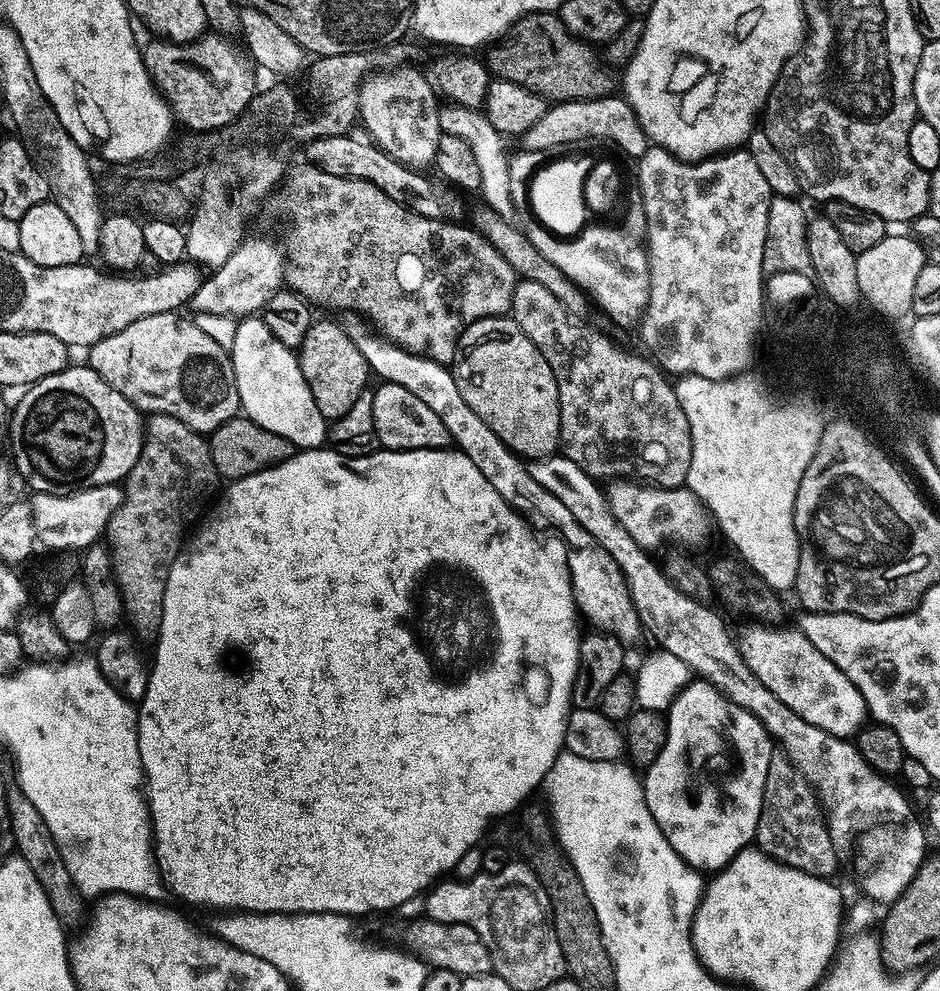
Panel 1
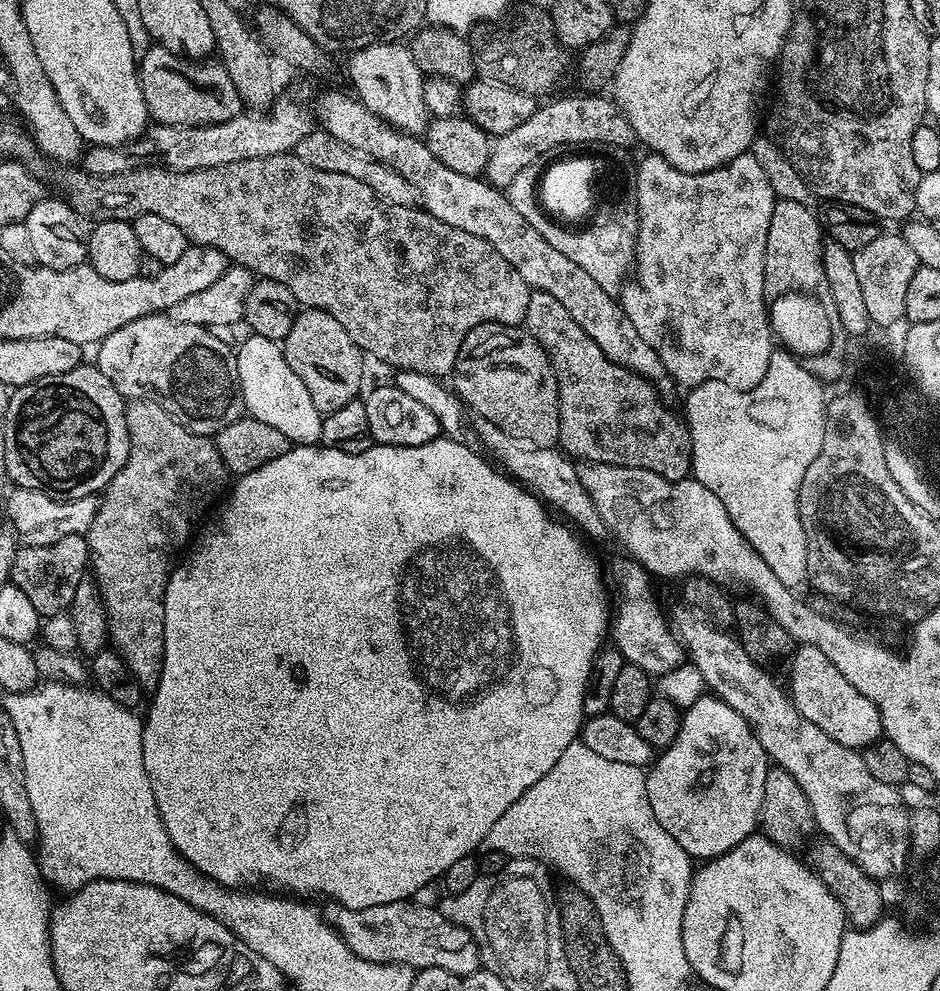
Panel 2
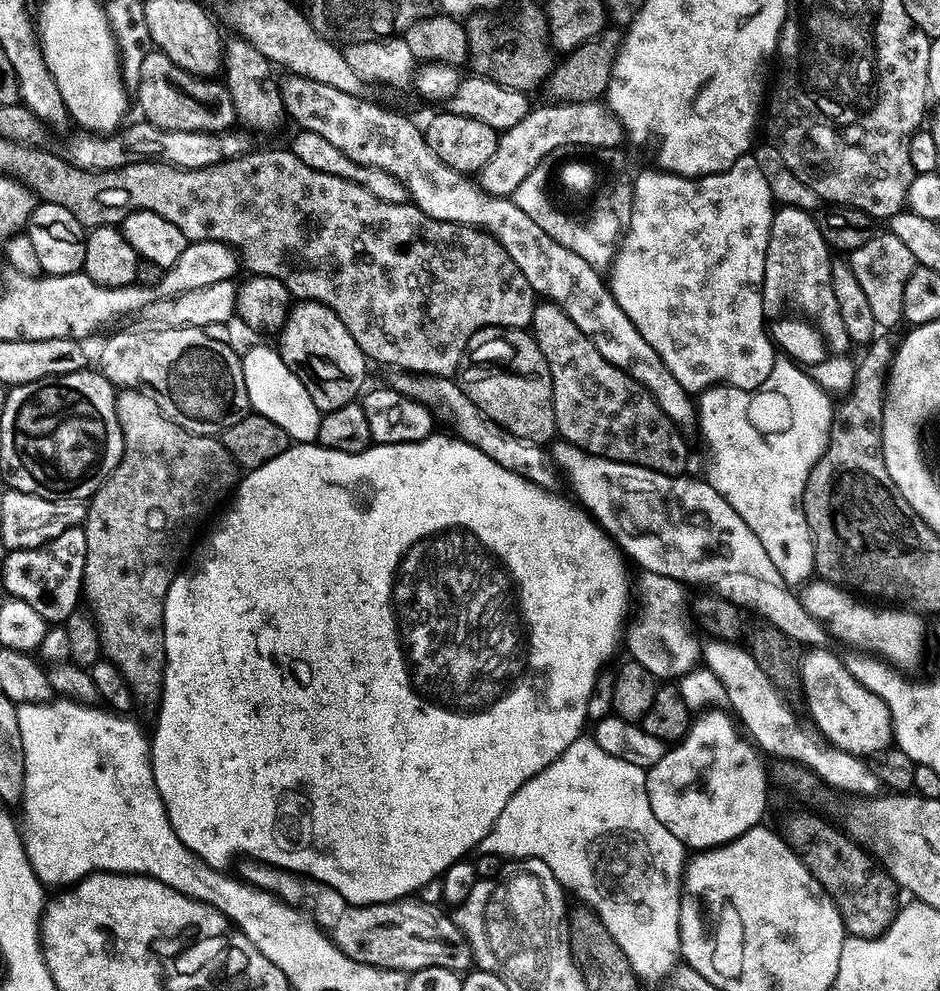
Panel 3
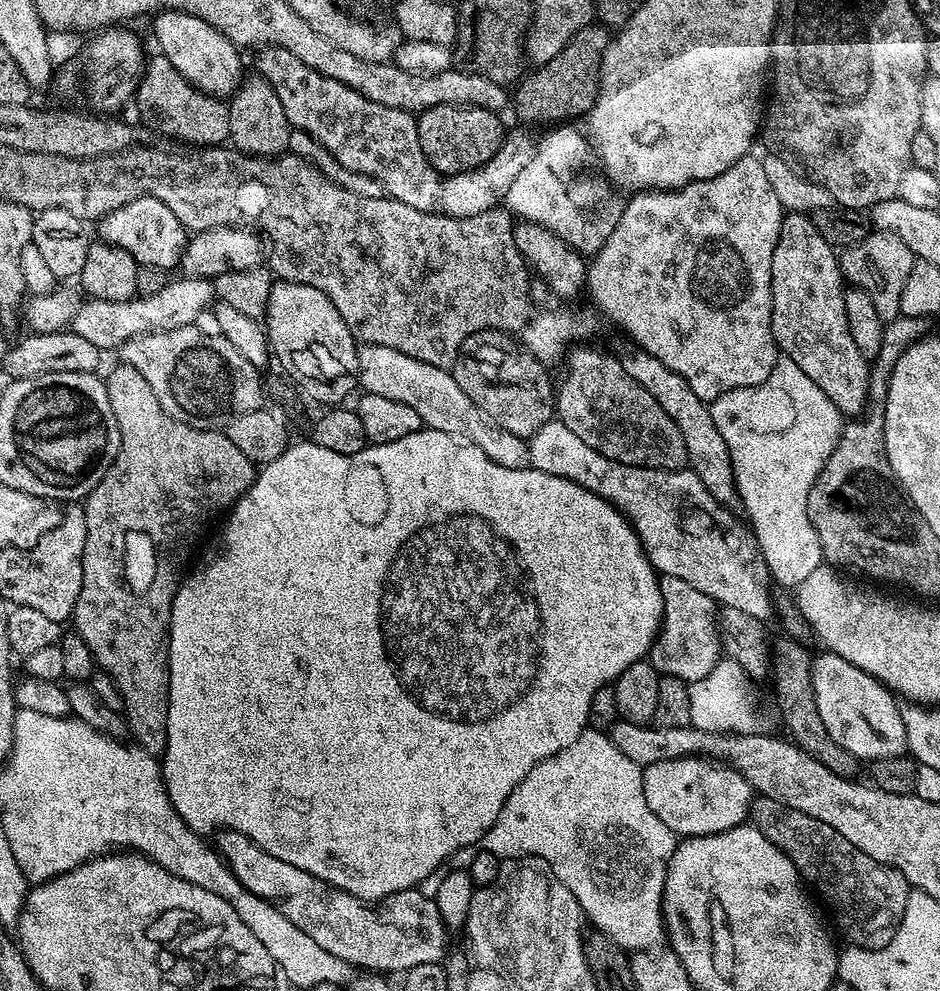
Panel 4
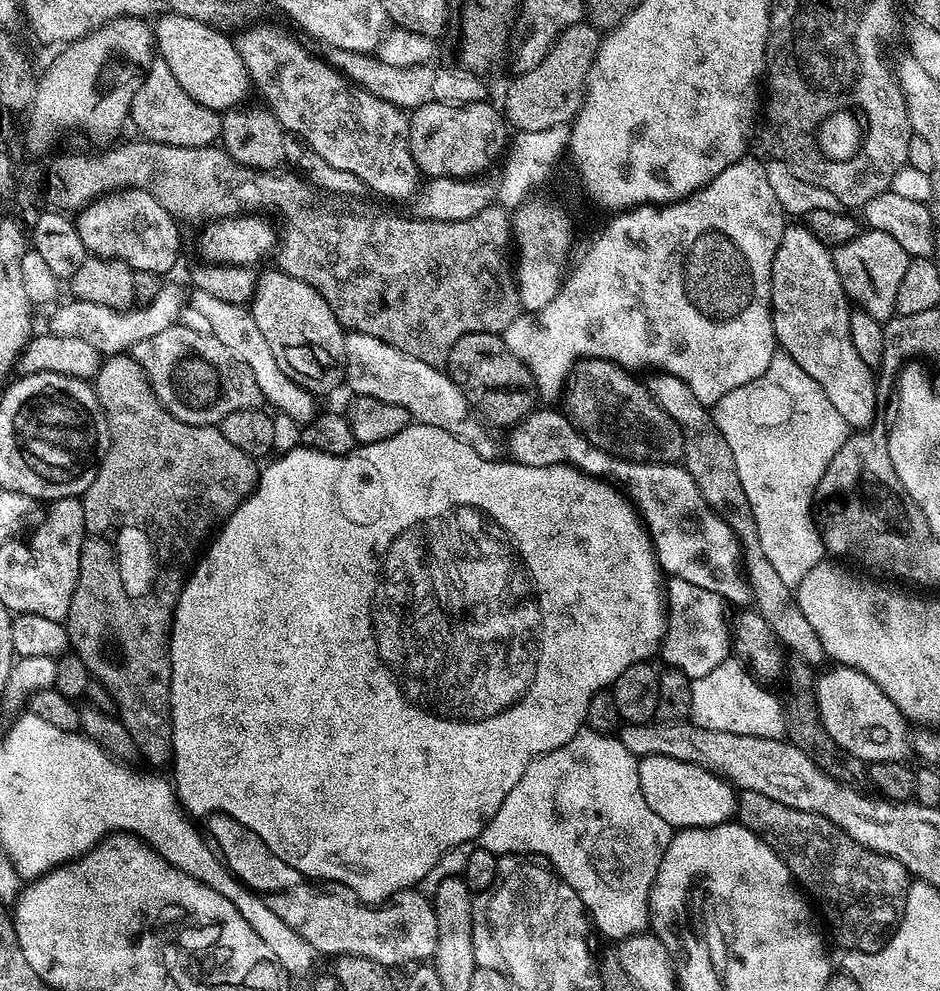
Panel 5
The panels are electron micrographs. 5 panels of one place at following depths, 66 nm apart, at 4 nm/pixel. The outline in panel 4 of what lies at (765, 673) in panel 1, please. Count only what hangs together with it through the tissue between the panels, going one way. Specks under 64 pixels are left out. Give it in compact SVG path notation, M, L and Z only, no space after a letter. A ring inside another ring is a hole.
M829 651L823 655L813 659L812 681L818 714L822 714L830 738L862 762L905 755L908 752L906 726L901 705L896 705L897 697L873 676L846 662L846 658Z

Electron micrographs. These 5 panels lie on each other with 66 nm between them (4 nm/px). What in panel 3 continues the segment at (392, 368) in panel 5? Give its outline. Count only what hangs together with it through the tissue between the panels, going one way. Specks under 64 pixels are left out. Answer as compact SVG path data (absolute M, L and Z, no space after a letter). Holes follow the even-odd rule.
M400 374L397 376L400 376L394 381L394 387L397 391L412 397L419 404L424 404L439 419L441 416L453 428L449 429L459 439L466 441L478 450L482 450L482 454L494 458L494 462L498 462L498 466L510 470L515 476L528 479L542 488L552 490L557 487L555 484L556 476L558 480L558 472L545 445L530 442L530 438L518 438L518 434L510 434L502 426L498 426L498 422L485 416L480 407L474 402L470 402L470 398L460 389L460 385L455 379L423 374Z

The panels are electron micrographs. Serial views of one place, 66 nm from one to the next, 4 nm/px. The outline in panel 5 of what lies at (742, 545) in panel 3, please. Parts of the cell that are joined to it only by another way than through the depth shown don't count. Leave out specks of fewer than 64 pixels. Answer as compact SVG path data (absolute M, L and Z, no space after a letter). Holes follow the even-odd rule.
M540 406L529 412L519 424L511 429L511 432L512 437L508 440L508 448L512 451L511 459L517 464L540 468L551 464L571 464L590 476L611 478L617 485L624 484L623 491L635 505L644 527L648 530L652 547L656 549L656 563L669 577L677 576L686 582L694 582L694 586L702 586L702 590L714 590L714 594L721 601L729 600L732 604L749 603L748 582L742 575L740 543L724 517L715 508L711 508L698 494L694 479L687 467L679 463L637 464L630 460L622 460L618 456L611 456L608 452L598 450L598 446L591 444L573 426L563 411L555 412L552 406Z

